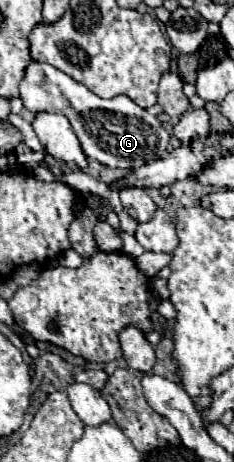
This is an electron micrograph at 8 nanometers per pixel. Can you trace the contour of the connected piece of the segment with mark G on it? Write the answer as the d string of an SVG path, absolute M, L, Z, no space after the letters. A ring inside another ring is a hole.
M31 60L25 68L25 76L19 82L19 92L23 106L31 112L55 112L67 116L73 132L77 134L85 156L97 160L107 168L139 168L167 154L169 134L163 130L161 122L149 114L145 108L137 106L127 96L115 96L103 100L95 96L89 88L75 82L71 76L59 72L51 64Z

